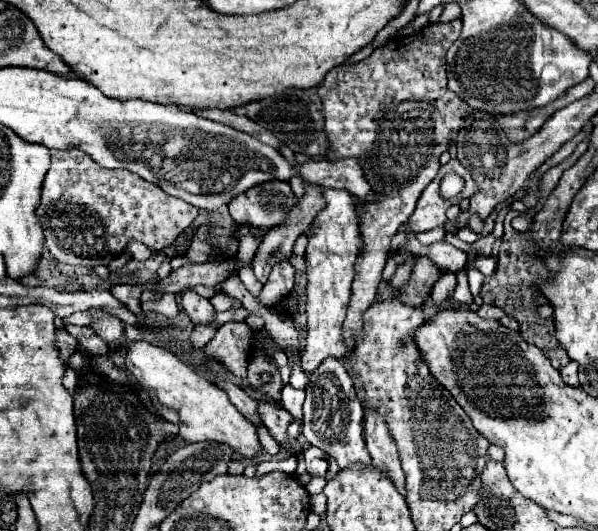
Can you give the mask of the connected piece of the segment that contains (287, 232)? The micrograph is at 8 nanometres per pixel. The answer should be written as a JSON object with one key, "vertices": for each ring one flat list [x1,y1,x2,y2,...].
{"vertices":[[310,185,304,197,296,203,296,207,286,215,286,221,282,221,278,229,270,229,270,233,264,235,262,245,258,247,258,253,252,261,254,275,260,283,266,283,268,273,278,261,290,259,296,239,306,231,306,227,310,227,310,217,314,217,314,213,318,213,320,207,322,189]]}

